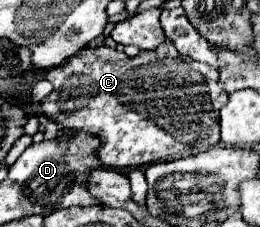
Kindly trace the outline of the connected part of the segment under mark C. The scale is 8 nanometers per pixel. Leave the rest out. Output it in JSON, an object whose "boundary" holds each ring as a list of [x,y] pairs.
{"boundary":[[[161,43],[157,49],[153,51],[141,51],[141,55],[137,57],[127,57],[123,51],[111,49],[107,45],[95,47],[95,49],[81,49],[77,55],[73,55],[71,59],[67,59],[67,63],[49,69],[45,79],[49,79],[53,83],[53,91],[39,103],[41,107],[41,115],[45,115],[47,119],[55,121],[65,133],[91,133],[91,135],[99,135],[99,149],[97,149],[97,157],[105,167],[113,167],[113,169],[123,169],[123,167],[139,167],[139,165],[151,165],[157,161],[167,161],[167,159],[179,159],[183,155],[193,155],[195,151],[207,151],[209,147],[219,143],[219,111],[221,107],[227,103],[227,93],[221,91],[219,87],[219,71],[211,65],[199,63],[195,59],[187,59],[183,57],[173,43]]]}

